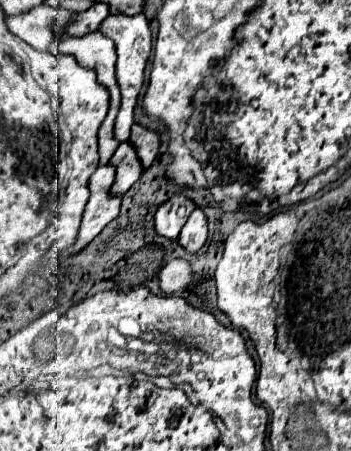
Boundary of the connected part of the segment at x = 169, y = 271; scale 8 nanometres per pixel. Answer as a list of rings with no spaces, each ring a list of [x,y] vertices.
[[[183,258],[167,262],[161,270],[161,290],[165,294],[179,292],[179,290],[187,288],[191,282],[193,282],[193,268]]]

